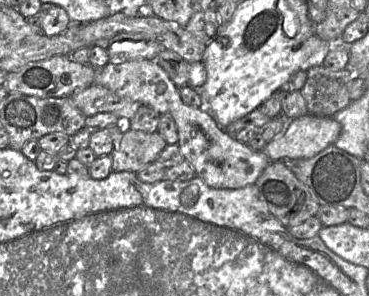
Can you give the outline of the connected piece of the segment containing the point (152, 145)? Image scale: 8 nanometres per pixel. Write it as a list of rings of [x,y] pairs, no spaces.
[[[125,128],[111,153],[112,170],[137,173],[154,163],[167,145],[157,131],[146,133]]]

